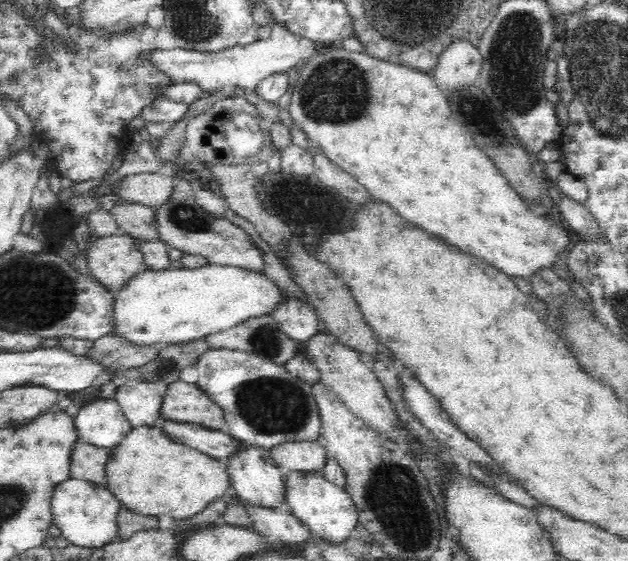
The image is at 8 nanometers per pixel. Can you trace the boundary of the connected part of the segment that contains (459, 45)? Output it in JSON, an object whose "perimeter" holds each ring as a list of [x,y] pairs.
{"perimeter":[[[455,39],[441,52],[438,64],[434,68],[434,81],[441,90],[458,89],[465,85],[477,85],[482,67],[482,55],[469,39]]]}

